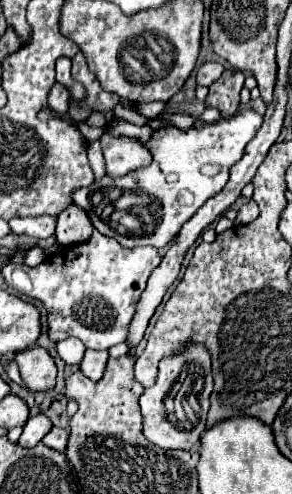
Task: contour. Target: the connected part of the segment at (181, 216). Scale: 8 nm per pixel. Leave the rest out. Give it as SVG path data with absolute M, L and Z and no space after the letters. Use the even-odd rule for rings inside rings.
M243 110L235 116L187 132L177 128L153 130L151 138L143 142L153 156L151 166L133 170L121 178L109 178L105 174L91 186L75 190L73 204L87 212L89 220L101 234L115 238L121 246L163 248L211 196L225 188L229 168L243 156L247 142L257 134L261 124L261 114L255 110ZM133 196L137 204L131 204Z

